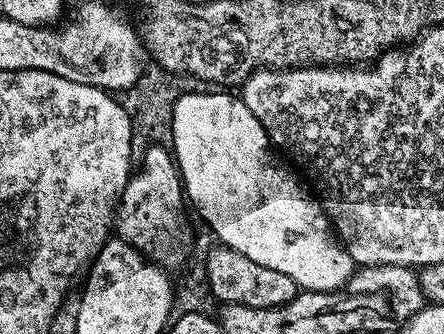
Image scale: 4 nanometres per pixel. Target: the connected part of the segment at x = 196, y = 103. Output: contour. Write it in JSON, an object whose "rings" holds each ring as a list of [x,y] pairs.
{"rings":[[[198,91],[184,92],[174,104],[169,135],[169,139],[174,140],[172,155],[178,161],[178,172],[182,175],[182,187],[189,207],[198,211],[199,218],[207,224],[203,225],[219,245],[244,254],[244,258],[252,258],[252,262],[260,262],[260,266],[268,266],[268,270],[288,274],[299,289],[337,292],[343,288],[356,271],[354,259],[346,253],[346,246],[338,239],[321,203],[309,191],[306,193],[302,189],[301,179],[298,181],[294,177],[295,169],[282,165],[283,157],[270,143],[256,114],[252,114],[237,95],[229,96],[226,93],[229,91]]]}

